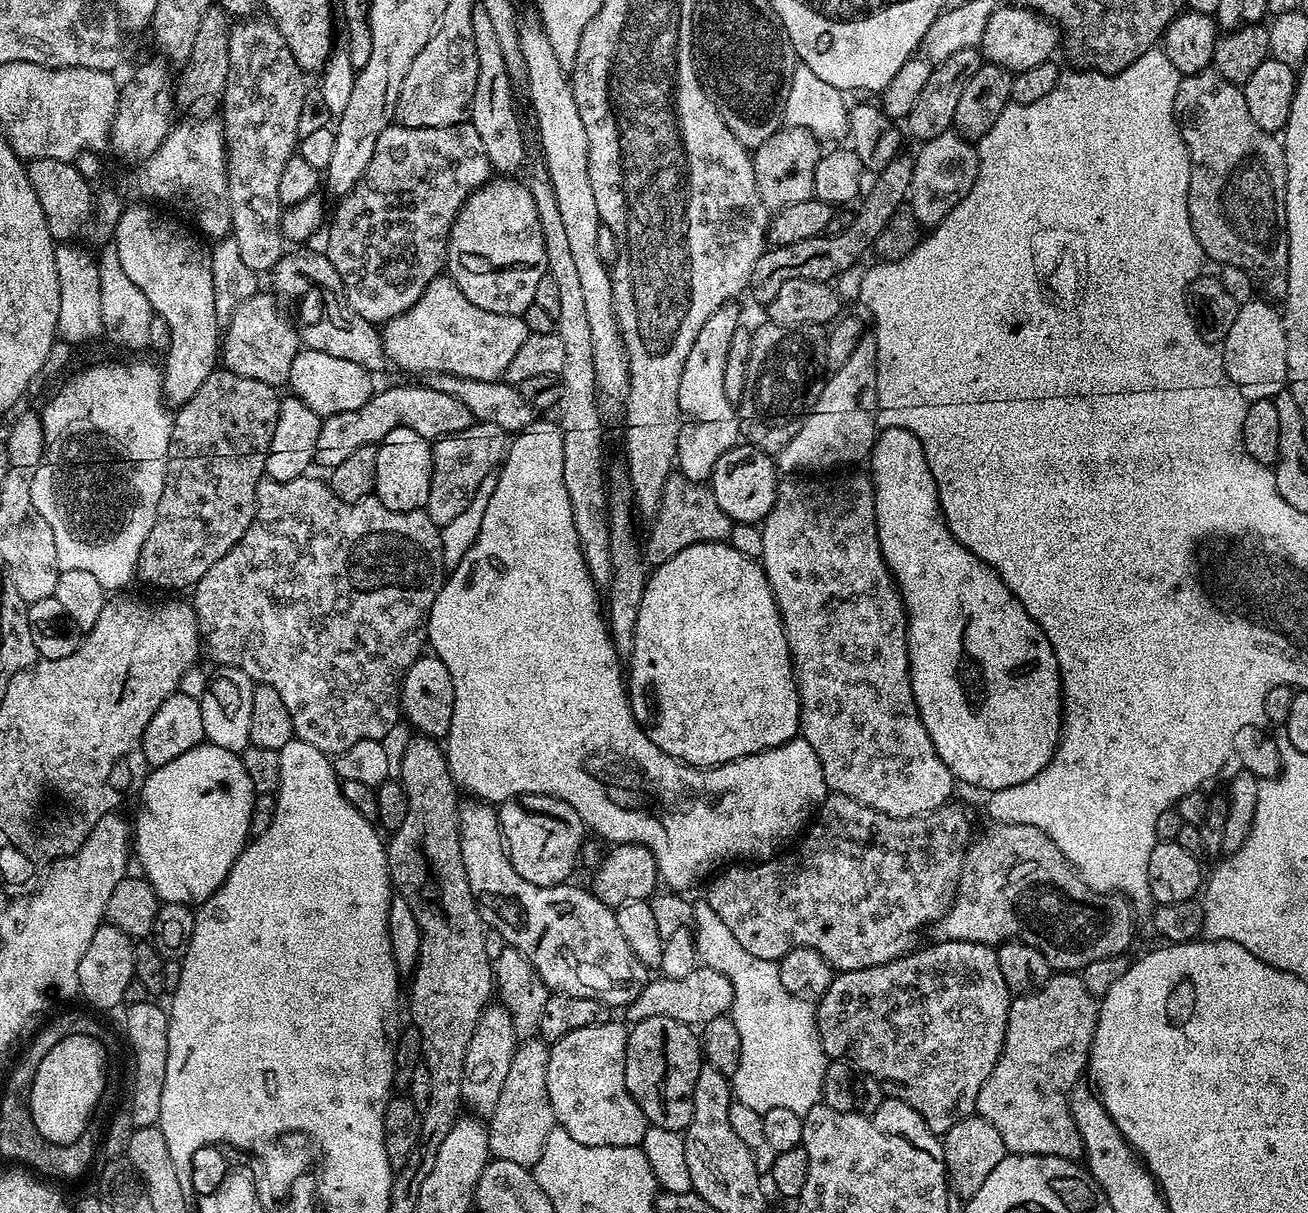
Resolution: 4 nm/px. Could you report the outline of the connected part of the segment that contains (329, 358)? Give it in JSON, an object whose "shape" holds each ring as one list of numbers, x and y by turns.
{"shape":[[301,347,290,365,287,387,291,395,306,402,314,414,323,418,346,414,346,410,358,410,358,406,366,406,374,394,372,380,373,373,367,372,358,362,346,362,346,358,334,358,334,354,322,354,322,350]]}

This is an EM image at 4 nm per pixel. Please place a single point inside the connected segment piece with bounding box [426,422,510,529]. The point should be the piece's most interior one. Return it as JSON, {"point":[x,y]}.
{"point":[460,462]}

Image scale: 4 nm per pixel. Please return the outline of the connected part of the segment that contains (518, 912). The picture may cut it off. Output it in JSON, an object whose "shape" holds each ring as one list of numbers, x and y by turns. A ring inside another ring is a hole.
{"shape":[[483,800,465,801,458,808,462,866,466,866,466,878,485,925,498,930,507,947,521,952,552,992,594,998,613,1010,634,1002,650,973,626,946,615,911,587,887,575,888,572,882,554,886,526,882,508,857,499,811]]}

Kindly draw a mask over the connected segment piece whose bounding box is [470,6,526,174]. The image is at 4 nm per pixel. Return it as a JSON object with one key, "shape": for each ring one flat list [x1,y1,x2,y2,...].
{"shape":[[477,6,474,10,474,48,478,50,478,86,474,86,474,98,470,122,482,138,486,158,500,174,516,174,526,164,524,156,524,132,520,129,520,116,516,113,516,96,512,93,514,77,506,70,502,59,502,42,498,42,490,14]]}

